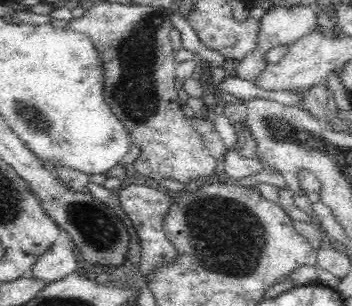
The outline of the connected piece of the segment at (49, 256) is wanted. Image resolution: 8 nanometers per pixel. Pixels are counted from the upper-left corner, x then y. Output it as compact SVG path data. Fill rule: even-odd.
M54 244L36 260L30 270L30 277L42 281L46 286L72 274L76 270L76 266L77 260L74 251Z

